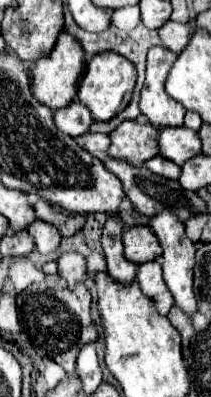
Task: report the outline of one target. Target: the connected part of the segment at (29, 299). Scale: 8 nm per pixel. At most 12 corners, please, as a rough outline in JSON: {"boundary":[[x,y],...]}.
{"boundary":[[47,275],[17,295],[35,351],[75,371],[97,341],[83,283]]}

